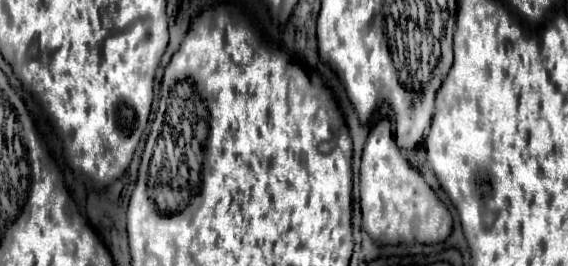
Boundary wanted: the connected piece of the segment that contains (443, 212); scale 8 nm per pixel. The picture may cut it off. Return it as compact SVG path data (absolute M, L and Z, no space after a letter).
M380 119L368 135L360 167L362 225L378 243L440 243L452 231L452 215L424 177L396 147L390 119Z

